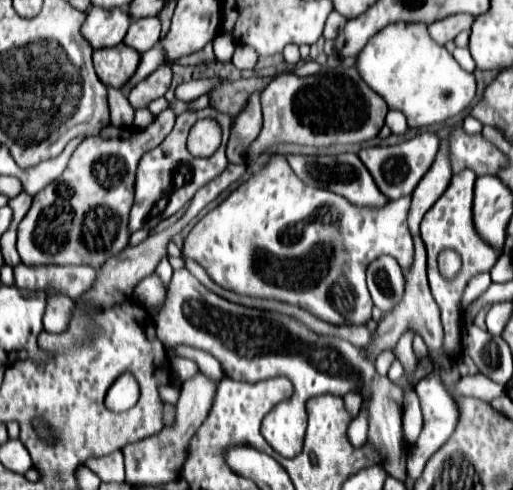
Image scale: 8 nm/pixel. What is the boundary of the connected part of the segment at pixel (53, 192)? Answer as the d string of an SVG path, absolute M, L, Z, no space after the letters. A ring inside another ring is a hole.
M171 107L161 111L155 121L145 129L135 127L113 127L109 125L105 133L97 137L87 137L79 143L79 147L73 151L67 169L63 175L53 181L49 187L39 191L33 197L31 209L23 217L17 229L17 251L21 255L21 261L27 265L91 265L93 269L101 267L111 255L117 255L123 251L129 243L129 211L133 207L135 197L135 171L137 163L149 149L157 147L173 129L175 113Z

